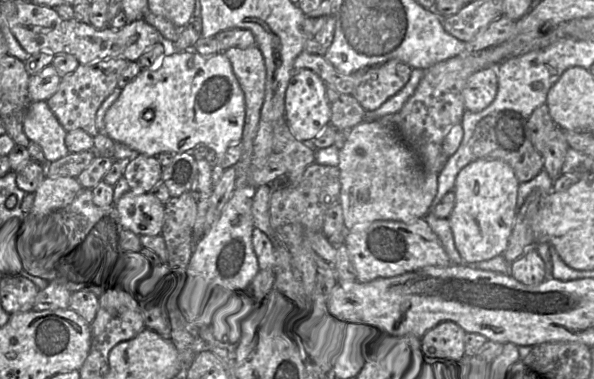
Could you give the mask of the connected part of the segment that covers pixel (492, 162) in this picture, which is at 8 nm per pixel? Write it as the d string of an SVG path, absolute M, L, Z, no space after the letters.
M475 159L460 170L453 188L455 206L448 220L455 247L465 264L503 255L518 211L519 184L513 169L499 159Z

